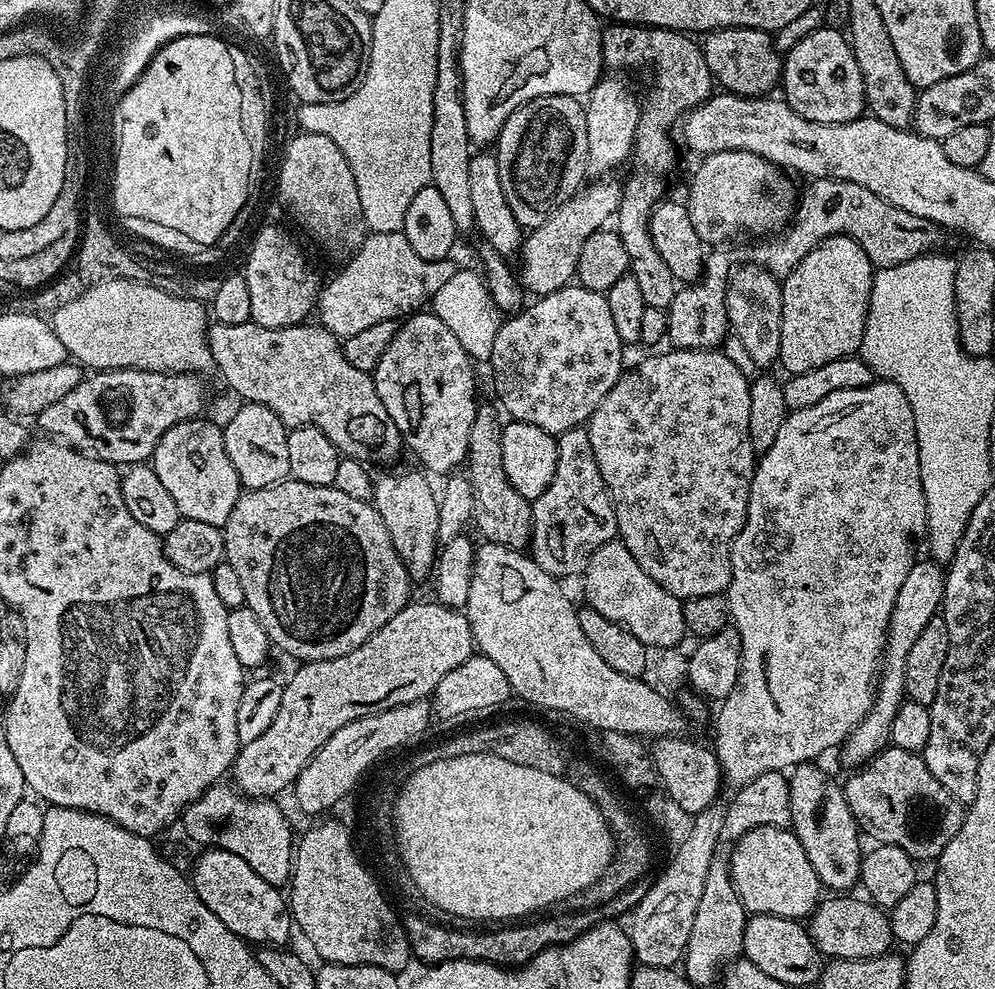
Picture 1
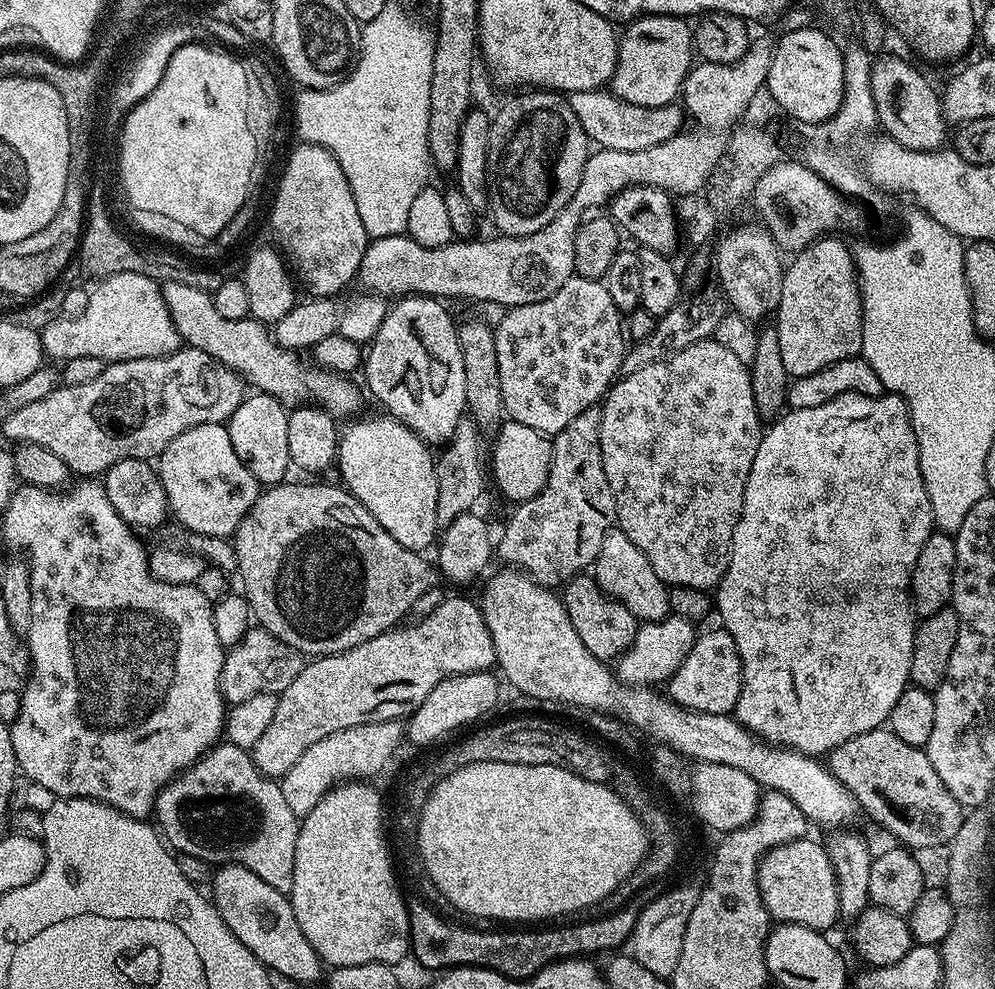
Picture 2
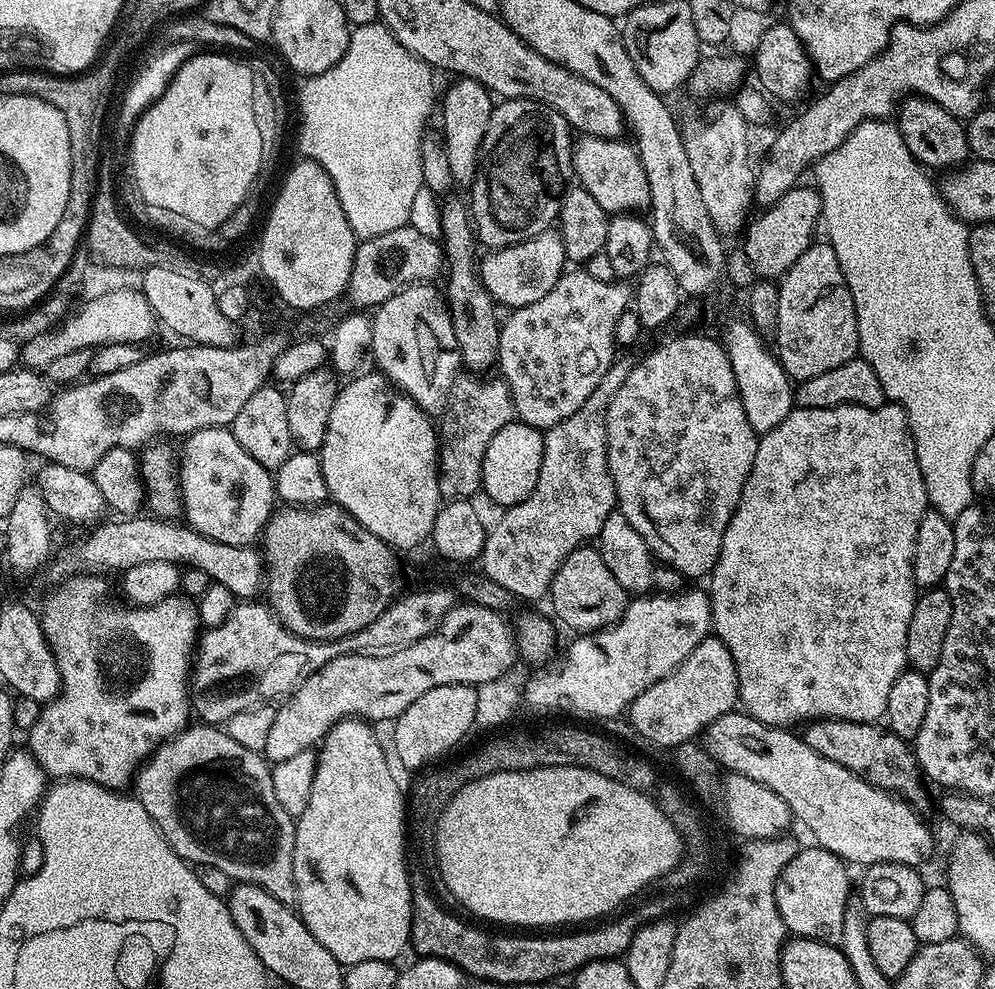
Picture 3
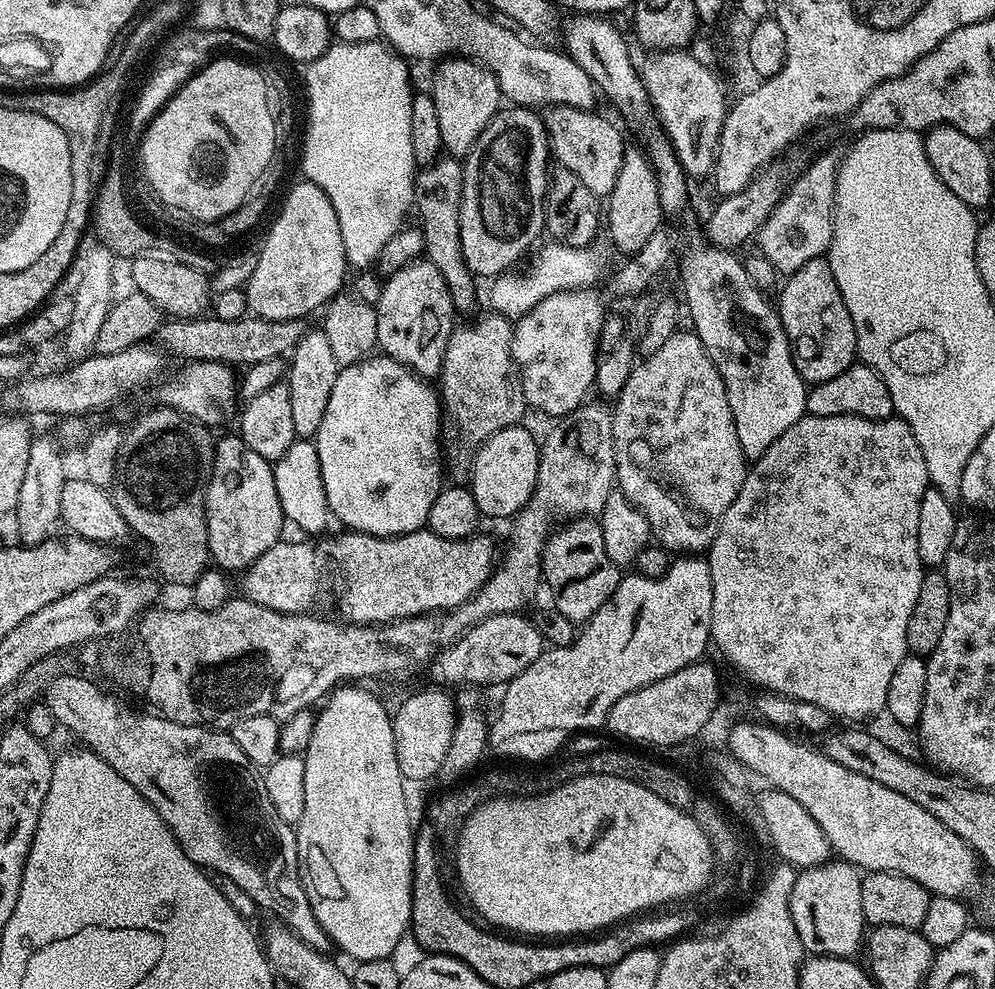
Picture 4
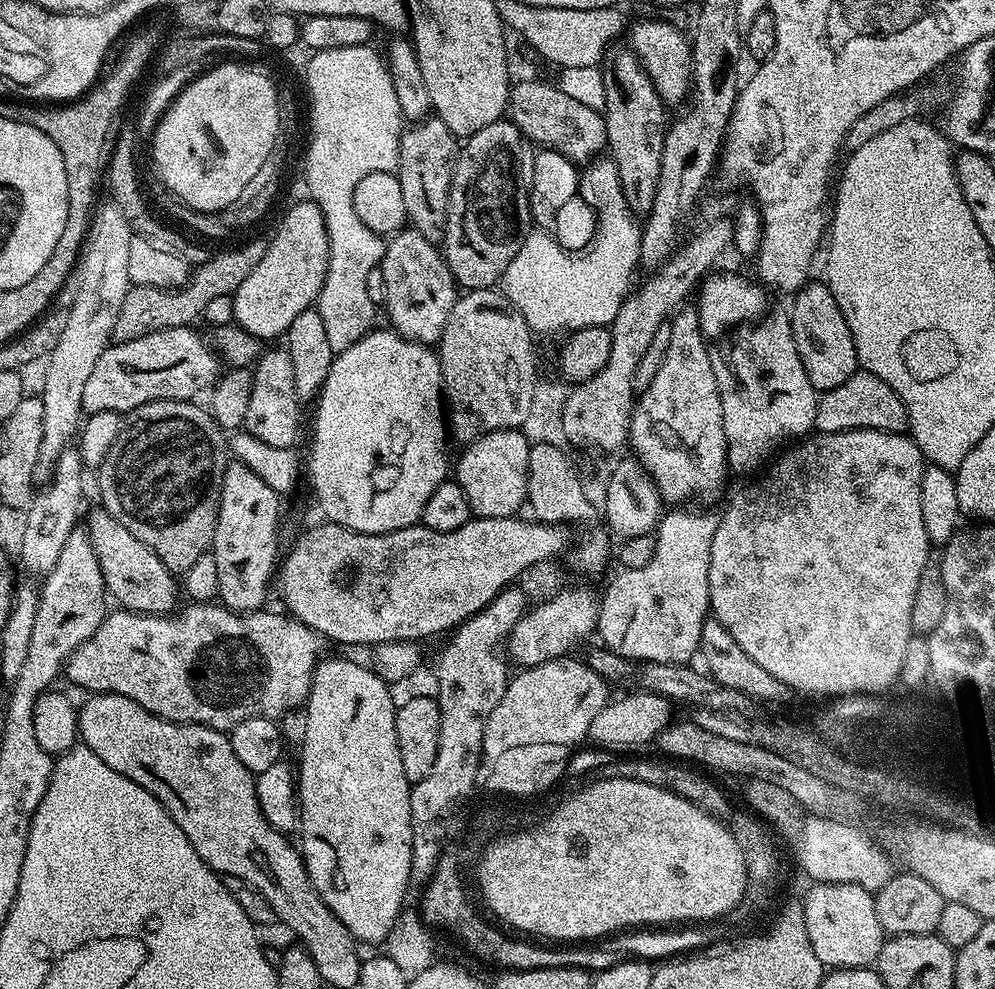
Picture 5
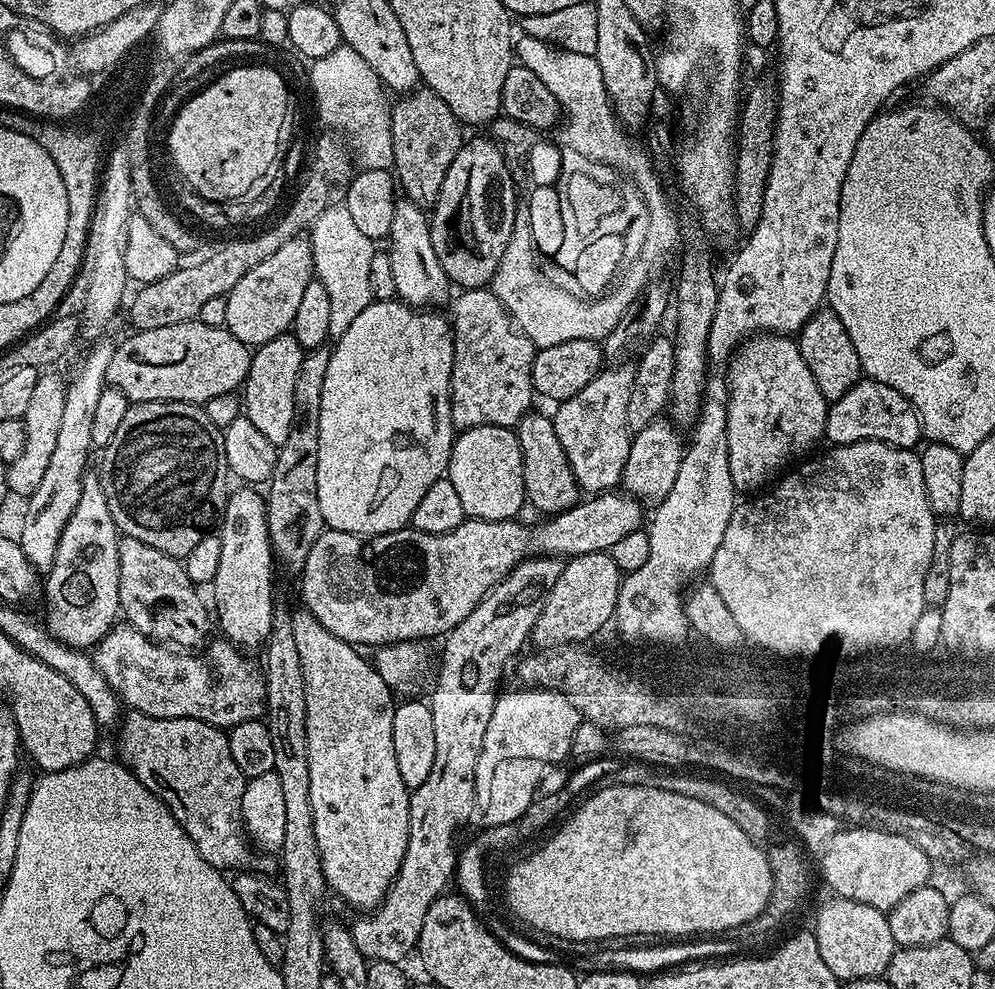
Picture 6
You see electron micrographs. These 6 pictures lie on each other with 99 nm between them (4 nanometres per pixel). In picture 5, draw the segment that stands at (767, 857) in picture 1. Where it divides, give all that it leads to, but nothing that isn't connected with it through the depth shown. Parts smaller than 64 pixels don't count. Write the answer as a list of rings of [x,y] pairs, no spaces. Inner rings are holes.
[[[813,883],[811,887],[812,889],[802,896],[806,914],[806,934],[810,934],[810,946],[814,946],[814,954],[818,954],[825,969],[866,968],[875,965],[876,956],[882,950],[886,939],[884,928],[878,922],[875,895],[857,884]]]

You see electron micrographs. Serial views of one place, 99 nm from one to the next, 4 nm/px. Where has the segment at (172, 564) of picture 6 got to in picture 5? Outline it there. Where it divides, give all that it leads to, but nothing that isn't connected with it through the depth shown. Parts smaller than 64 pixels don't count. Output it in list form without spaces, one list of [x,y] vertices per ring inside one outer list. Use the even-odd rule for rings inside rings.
[[[96,506],[89,518],[87,515],[86,531],[91,539],[91,545],[94,546],[94,552],[98,555],[99,565],[102,567],[105,589],[111,597],[113,595],[121,603],[119,605],[123,609],[132,612],[150,613],[152,615],[169,615],[175,611],[177,607],[176,598],[180,596],[177,579],[144,542],[140,542],[134,534],[130,533],[130,530],[127,530],[123,524],[105,511],[102,506]]]

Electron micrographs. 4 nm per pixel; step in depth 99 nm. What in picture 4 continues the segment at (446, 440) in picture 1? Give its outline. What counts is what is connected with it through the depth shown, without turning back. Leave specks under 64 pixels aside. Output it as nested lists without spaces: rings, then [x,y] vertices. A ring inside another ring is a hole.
[[[421,258],[406,267],[400,268],[383,281],[381,297],[374,305],[378,318],[378,338],[376,339],[379,351],[400,364],[405,364],[408,369],[421,378],[436,378],[440,375],[443,366],[443,355],[454,329],[454,309],[450,290],[446,286],[446,278],[438,274],[438,270],[427,258]]]

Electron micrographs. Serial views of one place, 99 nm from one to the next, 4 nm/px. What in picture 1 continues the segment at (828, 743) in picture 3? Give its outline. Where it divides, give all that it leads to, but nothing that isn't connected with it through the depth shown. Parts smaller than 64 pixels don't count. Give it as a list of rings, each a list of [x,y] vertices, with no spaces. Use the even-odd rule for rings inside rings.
[[[889,746],[876,753],[867,764],[857,767],[853,772],[856,773],[848,781],[843,781],[844,797],[861,833],[865,837],[873,836],[876,844],[898,846],[906,850],[906,854],[910,854],[917,862],[923,860],[932,862],[940,857],[950,838],[958,834],[964,821],[965,805],[958,803],[948,793],[946,786],[942,786],[942,782],[938,782],[938,778],[930,774],[930,766],[926,766],[921,753]]]

